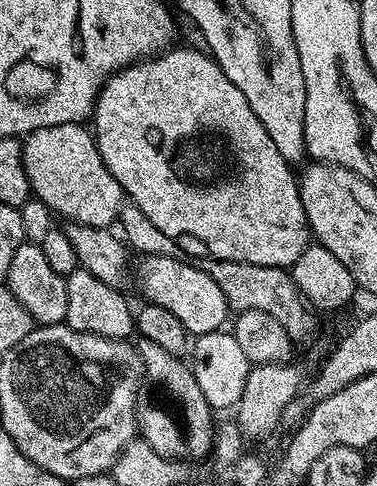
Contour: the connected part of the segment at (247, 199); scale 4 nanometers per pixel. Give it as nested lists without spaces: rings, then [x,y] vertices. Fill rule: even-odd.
[[[169,48],[142,62],[137,62],[135,66],[120,70],[100,89],[100,94],[96,98],[96,108],[92,111],[90,129],[106,168],[110,168],[114,180],[118,180],[131,205],[138,207],[162,232],[166,232],[166,236],[180,240],[183,239],[183,234],[189,234],[208,249],[205,251],[211,257],[222,260],[259,266],[292,267],[298,256],[302,256],[304,249],[310,245],[308,217],[304,211],[304,202],[300,199],[300,184],[293,167],[284,159],[282,152],[278,152],[274,140],[270,140],[266,133],[266,128],[262,128],[262,120],[258,120],[258,116],[254,116],[253,110],[250,109],[250,104],[246,104],[246,96],[242,96],[242,92],[238,92],[238,88],[234,88],[234,84],[226,80],[226,72],[222,72],[222,68],[212,59],[211,54],[191,48],[176,49]]]

